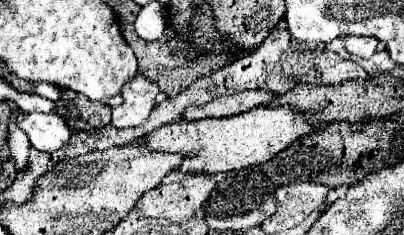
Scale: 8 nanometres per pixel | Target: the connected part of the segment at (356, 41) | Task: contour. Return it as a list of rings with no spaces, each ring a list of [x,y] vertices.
[[[345,37],[347,53],[361,57],[361,59],[369,59],[375,53],[377,45],[379,45],[379,41],[373,37]]]

